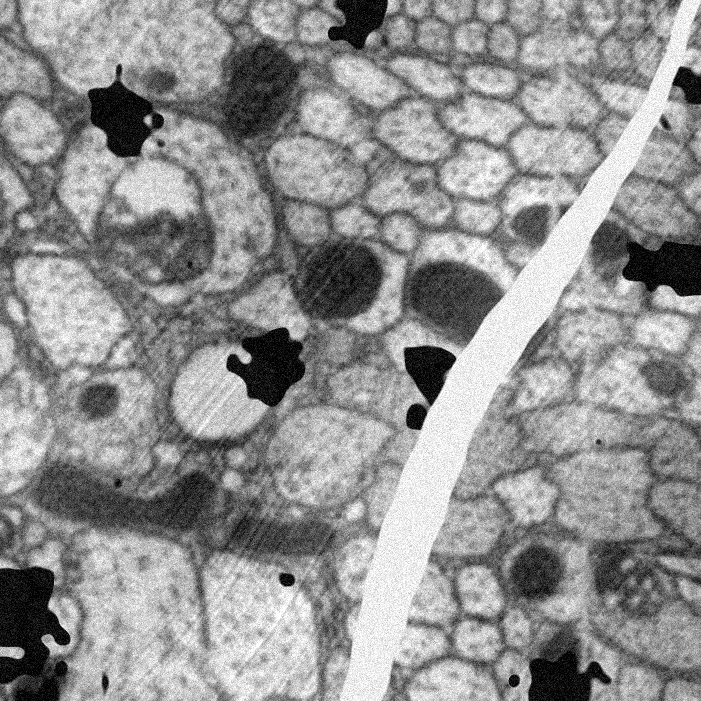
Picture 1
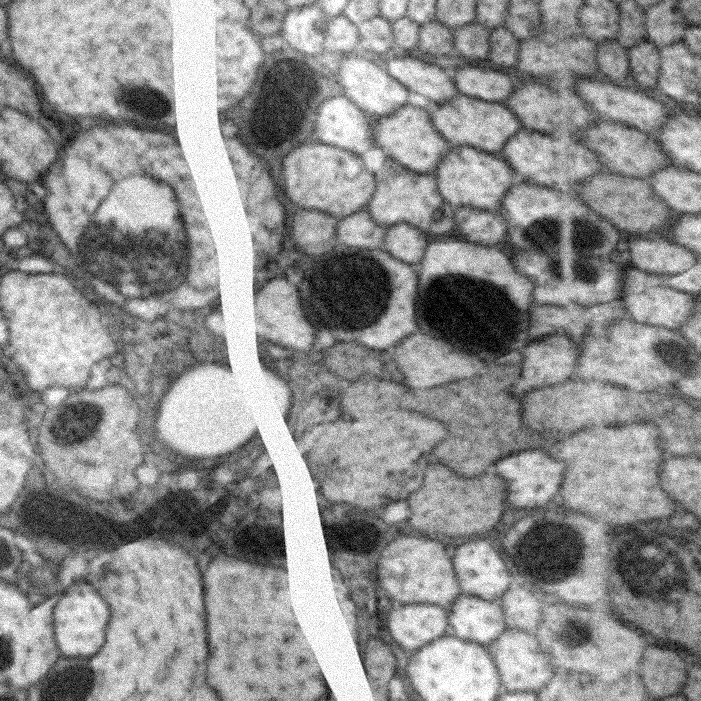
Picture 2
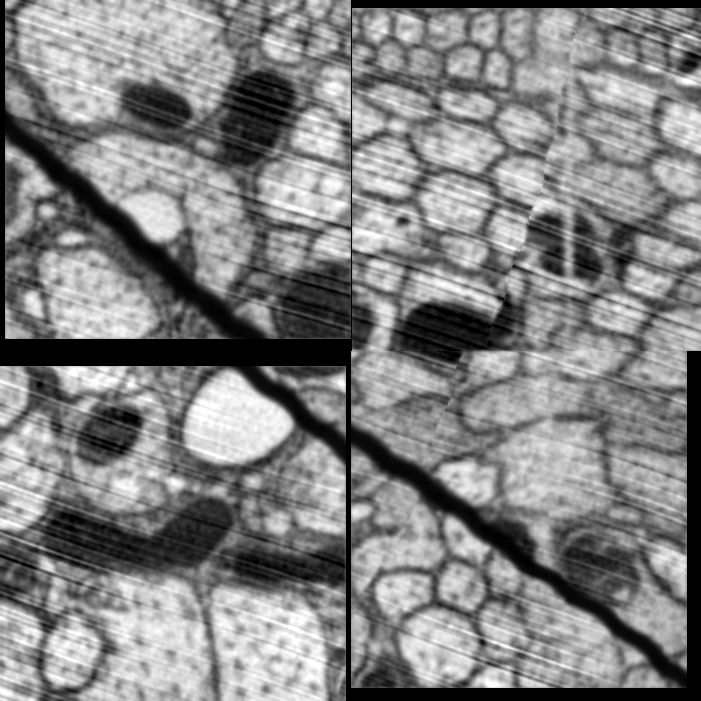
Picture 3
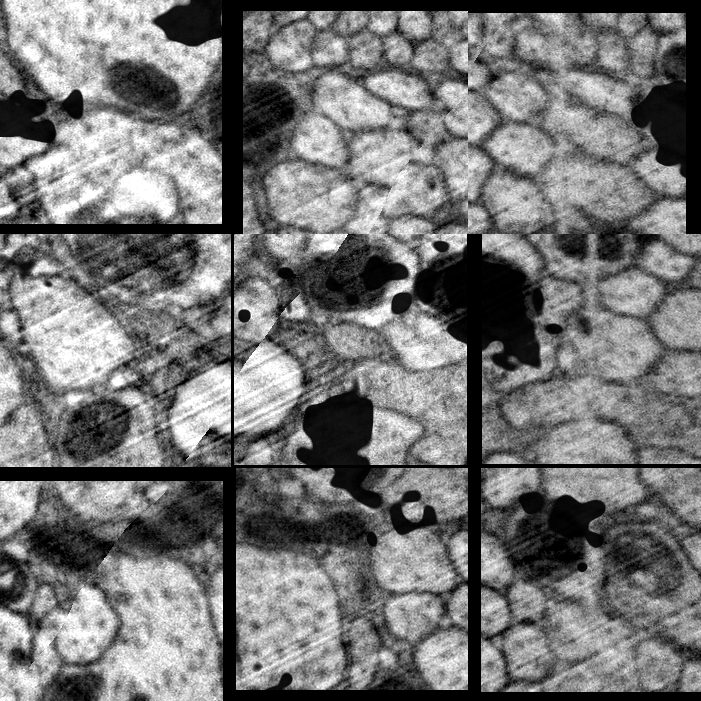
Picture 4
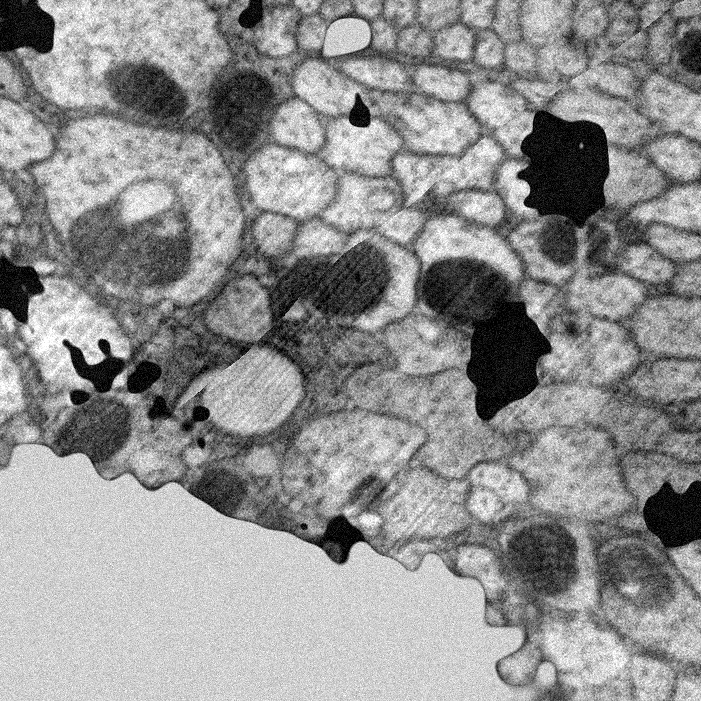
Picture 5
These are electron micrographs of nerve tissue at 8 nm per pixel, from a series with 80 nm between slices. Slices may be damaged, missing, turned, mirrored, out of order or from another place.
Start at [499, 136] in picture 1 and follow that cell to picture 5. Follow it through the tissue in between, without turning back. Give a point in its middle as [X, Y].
[426, 127]

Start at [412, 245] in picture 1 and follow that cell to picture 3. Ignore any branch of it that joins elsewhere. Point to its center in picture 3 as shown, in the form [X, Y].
[387, 276]

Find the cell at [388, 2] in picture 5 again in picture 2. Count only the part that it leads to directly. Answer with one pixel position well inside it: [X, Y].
[422, 5]

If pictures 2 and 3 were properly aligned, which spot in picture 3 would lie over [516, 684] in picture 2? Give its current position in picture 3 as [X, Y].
[494, 652]

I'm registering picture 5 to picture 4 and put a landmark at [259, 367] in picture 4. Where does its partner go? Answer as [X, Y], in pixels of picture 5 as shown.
[264, 371]

